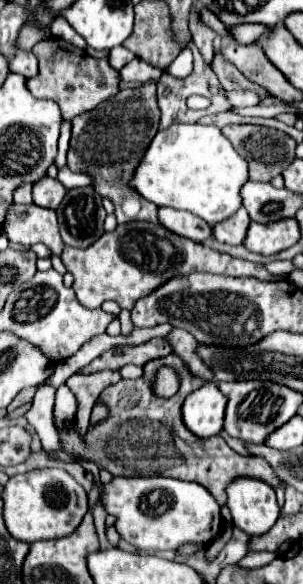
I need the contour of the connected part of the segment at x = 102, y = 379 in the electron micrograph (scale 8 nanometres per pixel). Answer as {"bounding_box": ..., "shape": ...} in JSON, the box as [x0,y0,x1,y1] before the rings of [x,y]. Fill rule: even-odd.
{"bounding_box":[66,371,122,435],"shape":[[[98,371],[94,375],[72,375],[66,385],[70,391],[76,395],[78,401],[78,413],[76,413],[76,425],[80,429],[80,435],[86,433],[88,423],[90,423],[90,409],[96,403],[98,395],[102,389],[108,385],[118,383],[122,377],[118,371]]]}

